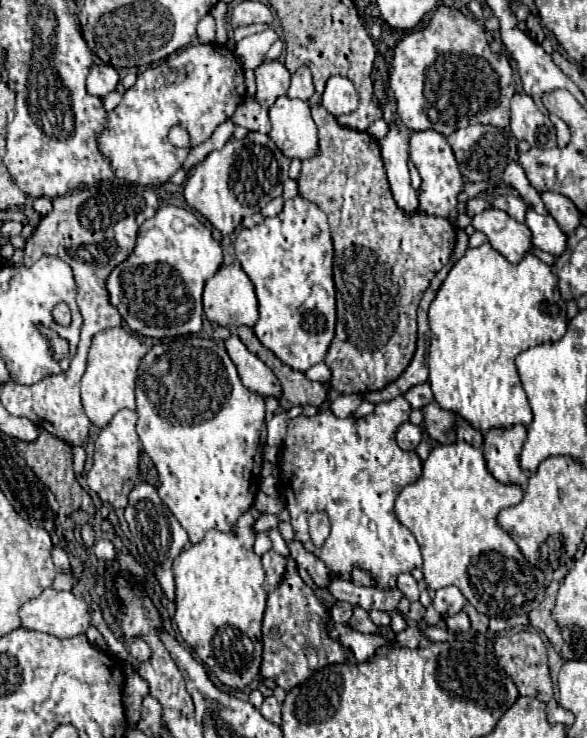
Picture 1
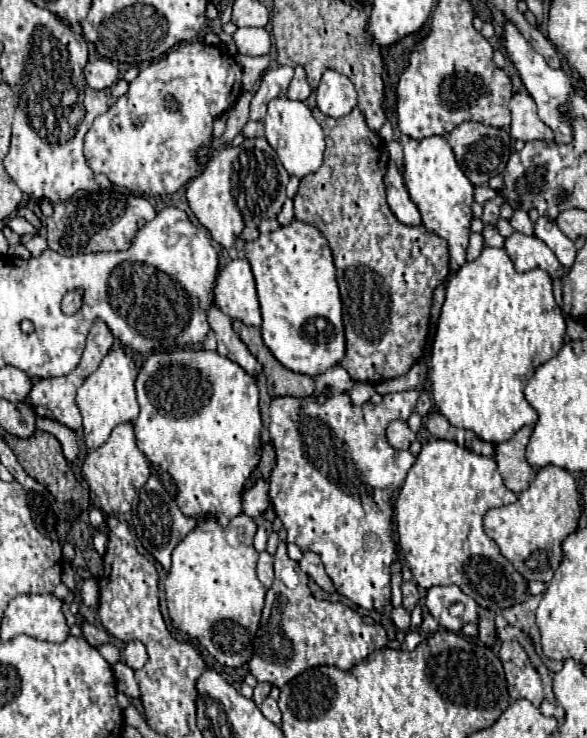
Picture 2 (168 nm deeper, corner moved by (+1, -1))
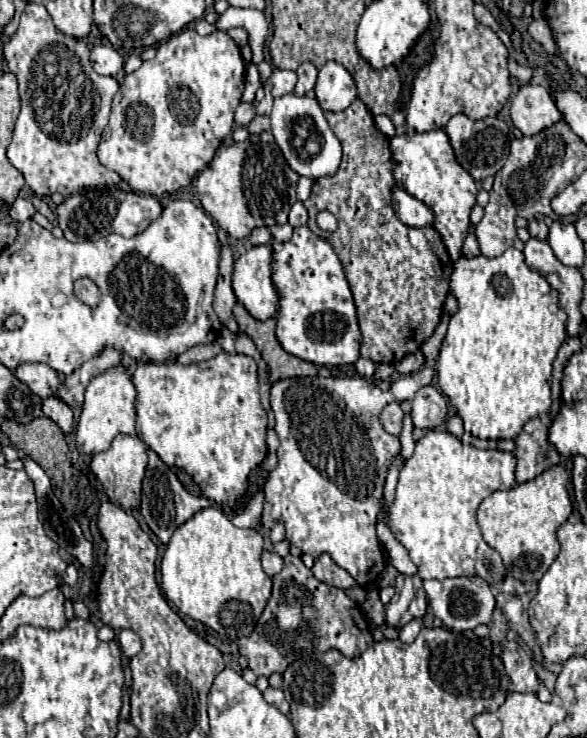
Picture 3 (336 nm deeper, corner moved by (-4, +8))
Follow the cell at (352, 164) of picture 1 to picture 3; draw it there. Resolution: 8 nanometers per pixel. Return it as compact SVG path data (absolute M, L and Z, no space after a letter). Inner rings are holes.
M355 99L345 111L341 113L325 113L333 133L343 145L343 161L333 177L321 177L315 181L311 197L303 203L309 211L309 229L331 243L333 251L341 259L345 269L357 315L359 327L363 333L361 339L361 357L369 357L377 363L397 363L405 355L419 349L425 339L429 339L439 325L443 303L449 293L449 277L453 271L453 261L441 241L441 235L433 227L407 227L399 221L391 207L391 183L393 181L393 161L389 139L375 127L373 115L367 111L361 99ZM319 211L331 211L339 227L335 233L325 233L317 227L315 215Z

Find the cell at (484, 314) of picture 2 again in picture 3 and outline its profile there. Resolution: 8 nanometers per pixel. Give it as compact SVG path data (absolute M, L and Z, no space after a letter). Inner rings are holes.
M509 247L495 259L483 255L457 259L449 291L457 297L459 311L449 319L449 329L437 357L439 387L461 415L467 433L479 439L515 439L529 419L551 409L551 365L567 337L567 315L559 305L559 295L545 277L525 265L523 253L515 247Z

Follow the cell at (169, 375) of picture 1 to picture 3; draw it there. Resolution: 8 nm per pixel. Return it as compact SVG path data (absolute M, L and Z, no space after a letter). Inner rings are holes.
M219 353L213 359L191 365L179 365L177 361L165 361L161 365L139 363L131 379L137 389L137 437L169 467L185 469L207 499L237 509L247 495L249 473L259 467L267 455L267 413L259 401L257 363L247 355L229 353Z

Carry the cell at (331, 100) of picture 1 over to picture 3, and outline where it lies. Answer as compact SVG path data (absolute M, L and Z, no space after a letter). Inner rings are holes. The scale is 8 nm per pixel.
M327 61L319 69L315 99L323 111L345 111L357 99L357 87L349 71L335 61Z

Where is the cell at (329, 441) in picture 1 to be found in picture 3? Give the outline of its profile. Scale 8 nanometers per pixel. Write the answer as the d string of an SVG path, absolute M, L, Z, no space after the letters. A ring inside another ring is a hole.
M443 313L439 327L423 343L425 367L419 373L399 377L391 383L389 391L381 391L373 379L361 375L327 379L293 377L277 381L271 387L271 409L281 445L277 449L279 463L265 483L261 523L263 527L271 527L281 521L289 543L313 559L329 553L363 587L371 585L385 569L385 555L375 535L375 523L387 469L401 451L399 439L381 427L379 413L391 401L413 399L421 387L431 383L439 347L447 333L447 321L449 315Z

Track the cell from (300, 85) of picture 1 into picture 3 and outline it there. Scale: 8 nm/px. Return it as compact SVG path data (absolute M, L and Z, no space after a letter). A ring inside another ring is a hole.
M301 63L297 69L297 85L295 85L295 93L297 95L307 95L317 81L317 67L313 63Z

